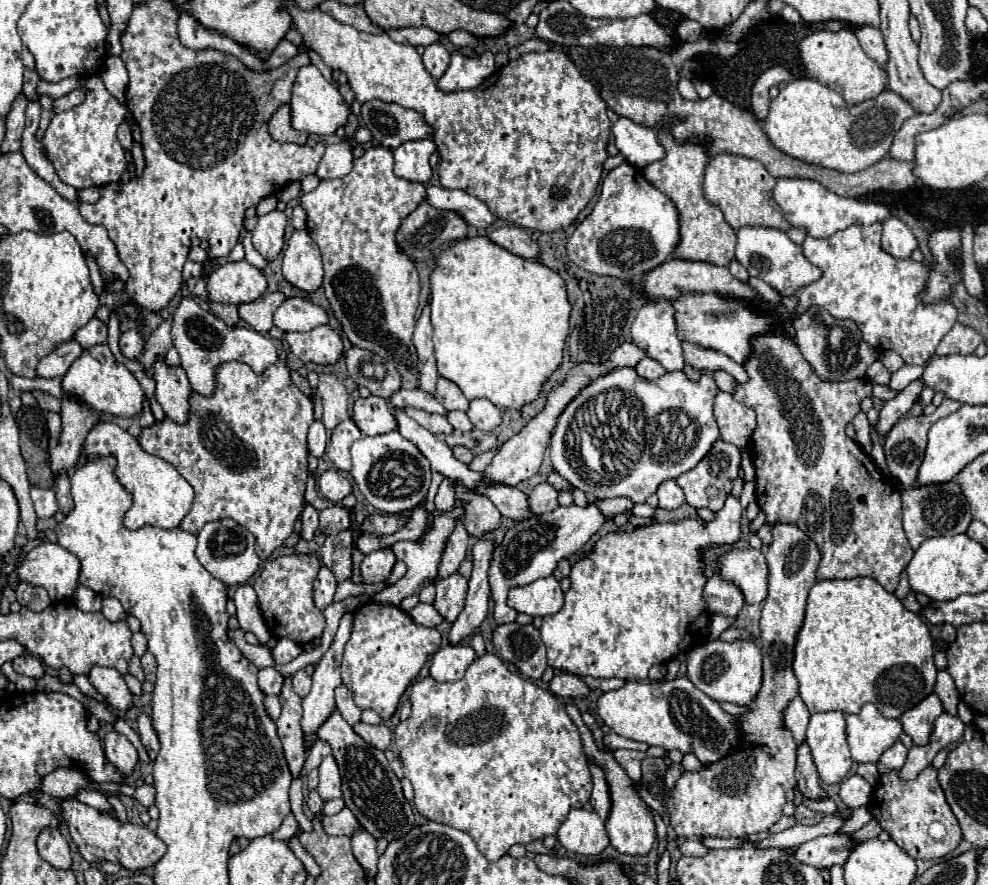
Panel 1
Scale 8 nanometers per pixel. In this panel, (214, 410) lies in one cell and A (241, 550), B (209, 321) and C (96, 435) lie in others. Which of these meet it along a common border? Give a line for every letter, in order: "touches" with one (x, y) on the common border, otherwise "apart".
A: touches (238, 524)
B: touches (228, 361)
C: touches (176, 470)

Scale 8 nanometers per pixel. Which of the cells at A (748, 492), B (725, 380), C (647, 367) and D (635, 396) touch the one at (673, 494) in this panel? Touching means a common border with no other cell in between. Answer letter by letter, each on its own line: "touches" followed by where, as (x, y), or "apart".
A: apart
B: apart
C: apart
D: touches (662, 483)

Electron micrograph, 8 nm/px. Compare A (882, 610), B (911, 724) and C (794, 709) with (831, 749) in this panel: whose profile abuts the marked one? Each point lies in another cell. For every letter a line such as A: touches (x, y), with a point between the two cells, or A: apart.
A: touches (828, 711)
B: apart
C: touches (807, 726)

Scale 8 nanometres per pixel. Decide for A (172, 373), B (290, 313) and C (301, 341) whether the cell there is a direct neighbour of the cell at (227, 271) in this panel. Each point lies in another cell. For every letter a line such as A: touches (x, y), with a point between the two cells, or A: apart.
A: apart
B: apart
C: apart

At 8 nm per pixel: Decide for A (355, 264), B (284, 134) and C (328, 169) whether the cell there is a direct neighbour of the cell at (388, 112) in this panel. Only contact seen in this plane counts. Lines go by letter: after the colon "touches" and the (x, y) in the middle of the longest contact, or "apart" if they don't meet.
A: touches (384, 146)
B: apart
C: touches (368, 130)

